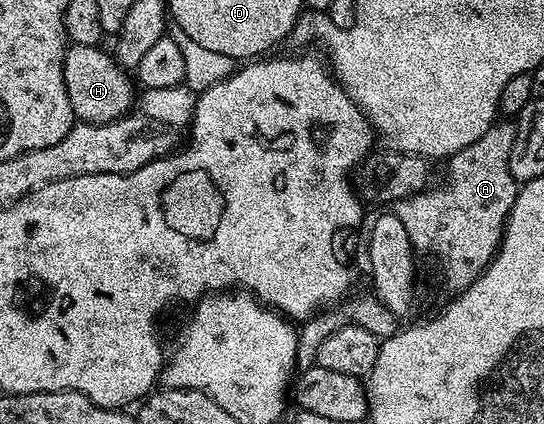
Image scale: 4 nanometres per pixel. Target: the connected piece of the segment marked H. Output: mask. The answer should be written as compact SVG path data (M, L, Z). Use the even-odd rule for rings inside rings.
M71 44L62 62L68 103L72 103L74 116L79 122L87 125L107 125L110 121L127 116L135 108L136 85L131 74L101 47ZM132 107L133 109L130 109Z

